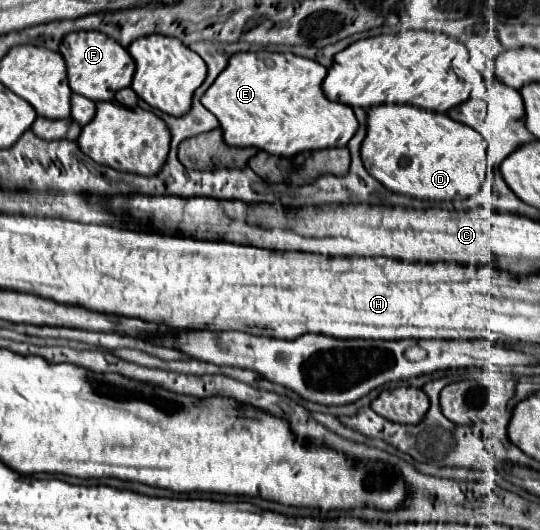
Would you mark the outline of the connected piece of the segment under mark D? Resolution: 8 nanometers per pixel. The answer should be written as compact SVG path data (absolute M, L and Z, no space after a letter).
M381 104L367 110L367 136L361 144L361 158L365 170L393 192L419 200L453 200L457 196L467 198L479 192L487 172L485 148L487 142L477 130L451 120L447 114L421 110L417 106Z

